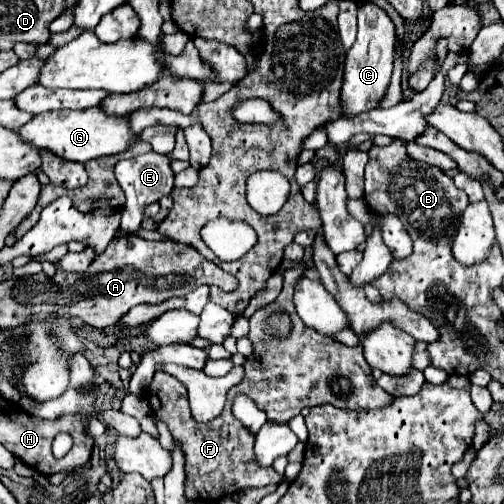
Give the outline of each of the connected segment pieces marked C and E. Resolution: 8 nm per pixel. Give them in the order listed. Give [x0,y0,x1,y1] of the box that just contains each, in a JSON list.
[[340,2,396,118],[116,152,174,232]]

